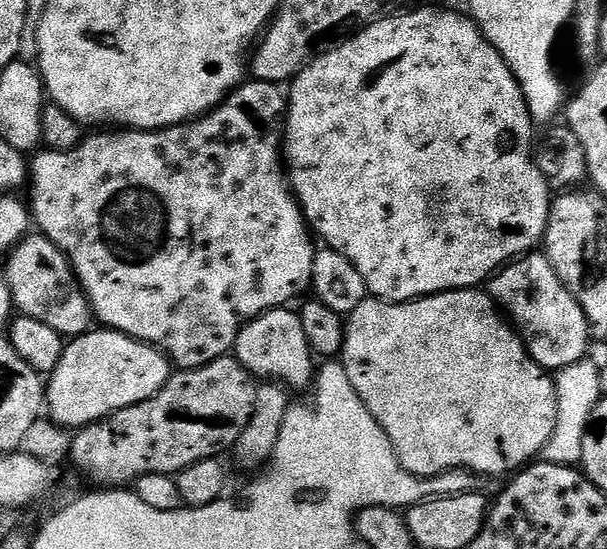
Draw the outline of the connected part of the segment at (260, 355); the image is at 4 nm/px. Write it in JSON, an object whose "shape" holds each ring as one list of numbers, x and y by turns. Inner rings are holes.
{"shape":[[292,309,269,310,251,322,246,322,239,332,235,347,235,357,241,365,248,368,250,374,258,380,276,380,290,391,308,387,315,378,315,355,303,336,303,324,300,313]]}

